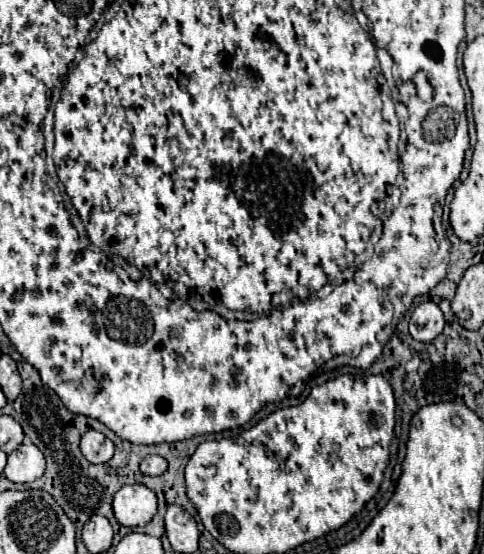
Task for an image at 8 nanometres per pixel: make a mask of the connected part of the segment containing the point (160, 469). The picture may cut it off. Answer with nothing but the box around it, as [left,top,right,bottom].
[140,456,168,476]

